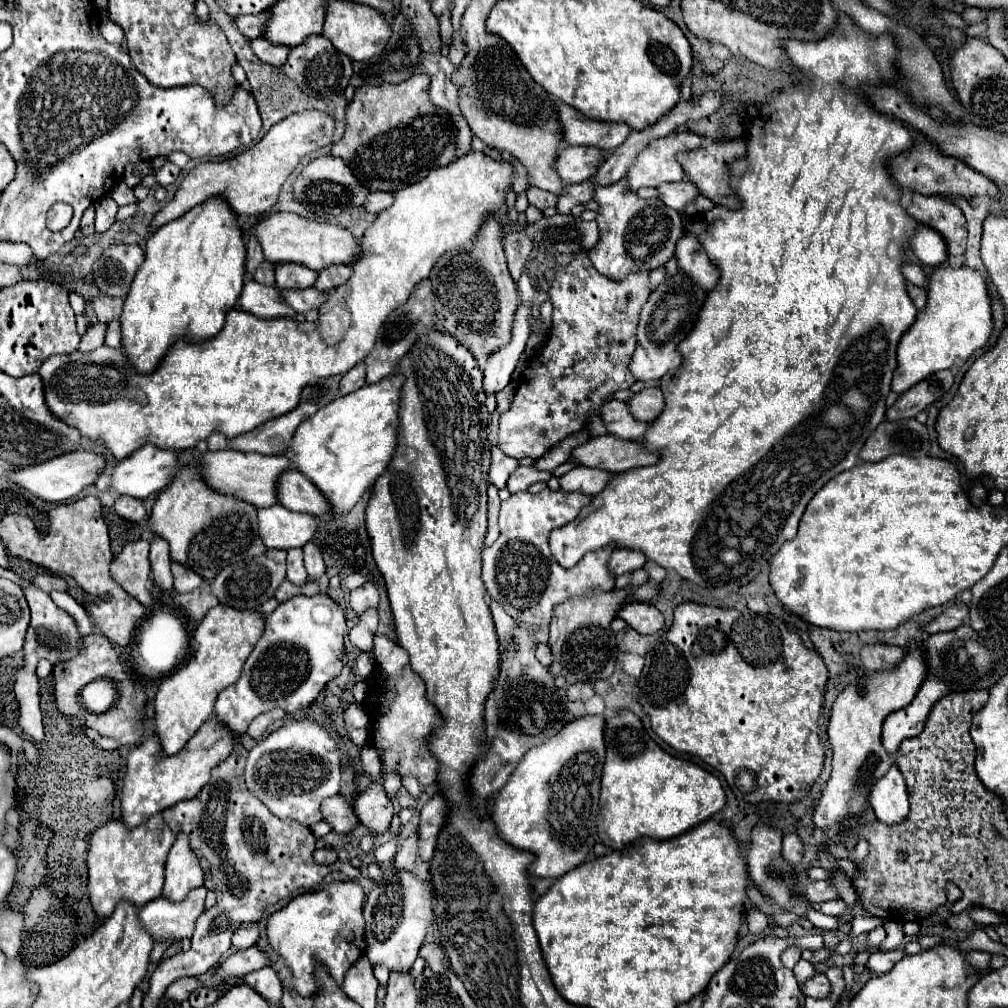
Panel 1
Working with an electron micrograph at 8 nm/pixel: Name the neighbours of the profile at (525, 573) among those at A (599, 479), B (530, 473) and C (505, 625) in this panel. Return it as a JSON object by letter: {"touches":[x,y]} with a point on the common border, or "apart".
{"A":{"touches":[577,491]},"B":{"touches":[519,491]},"C":{"touches":[503,607]}}

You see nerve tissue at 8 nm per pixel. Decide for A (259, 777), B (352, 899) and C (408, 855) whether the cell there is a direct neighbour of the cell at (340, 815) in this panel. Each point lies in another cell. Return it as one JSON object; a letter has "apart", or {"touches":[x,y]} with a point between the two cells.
{"A":{"touches":[321,804]},"B":"apart","C":"apart"}

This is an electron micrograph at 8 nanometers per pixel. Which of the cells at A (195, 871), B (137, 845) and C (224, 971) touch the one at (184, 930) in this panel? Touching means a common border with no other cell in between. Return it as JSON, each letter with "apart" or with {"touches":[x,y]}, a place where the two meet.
{"A":{"touches":[184,897]},"B":{"touches":[149,901]},"C":"apart"}

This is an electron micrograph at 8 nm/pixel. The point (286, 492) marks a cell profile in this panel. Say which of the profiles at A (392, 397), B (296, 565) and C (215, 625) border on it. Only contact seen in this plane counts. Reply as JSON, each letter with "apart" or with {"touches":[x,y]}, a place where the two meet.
{"A":{"touches":[317,488]},"B":"apart","C":"apart"}

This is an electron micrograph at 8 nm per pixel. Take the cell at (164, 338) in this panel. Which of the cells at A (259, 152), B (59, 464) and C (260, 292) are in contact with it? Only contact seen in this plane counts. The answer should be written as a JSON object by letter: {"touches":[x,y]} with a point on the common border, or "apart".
{"A":{"touches":[197,205]},"B":"apart","C":{"touches":[240,291]}}

